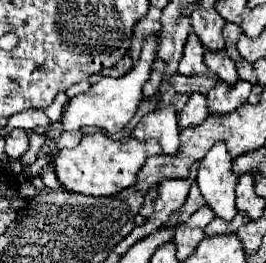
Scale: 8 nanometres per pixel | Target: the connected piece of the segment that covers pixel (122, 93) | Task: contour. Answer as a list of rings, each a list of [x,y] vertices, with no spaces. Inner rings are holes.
[[[159,32],[147,36],[145,42],[143,42],[139,60],[133,64],[133,68],[125,76],[121,76],[121,78],[101,78],[87,92],[71,98],[67,110],[65,110],[63,118],[61,118],[63,130],[79,130],[83,126],[97,126],[97,128],[107,130],[109,134],[119,132],[133,118],[133,114],[135,114],[135,110],[137,110],[137,106],[139,106],[139,102],[143,98],[141,88],[149,80],[151,66],[157,60],[159,42],[161,42],[161,34]]]

